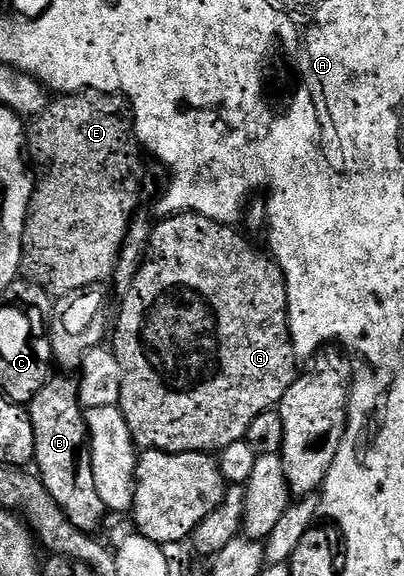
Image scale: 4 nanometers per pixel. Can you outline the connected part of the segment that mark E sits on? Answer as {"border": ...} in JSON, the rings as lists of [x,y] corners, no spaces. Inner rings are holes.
{"border":[[[83,91],[59,96],[51,100],[43,113],[29,122],[26,134],[26,152],[29,164],[36,174],[34,182],[34,199],[30,202],[30,213],[26,217],[26,226],[22,236],[22,267],[25,274],[34,284],[45,289],[50,295],[65,295],[75,293],[89,285],[100,285],[109,282],[114,268],[118,265],[118,256],[122,253],[122,244],[126,241],[126,232],[130,229],[130,216],[138,205],[138,192],[142,189],[142,161],[138,158],[140,146],[134,136],[134,121],[129,102],[125,97],[116,93],[95,93]]]}

